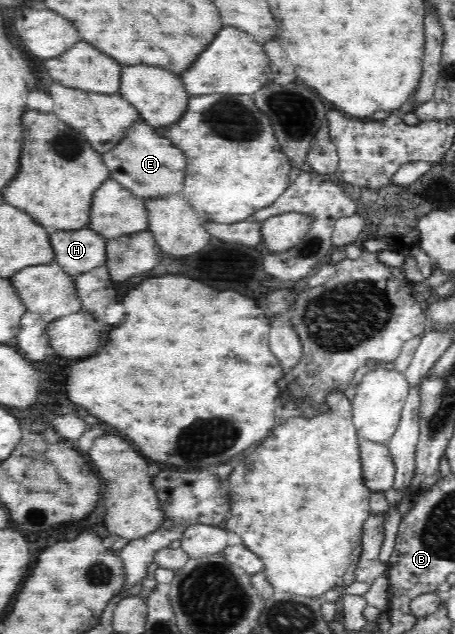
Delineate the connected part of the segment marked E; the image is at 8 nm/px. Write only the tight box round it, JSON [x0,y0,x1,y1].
[100,121,185,200]

